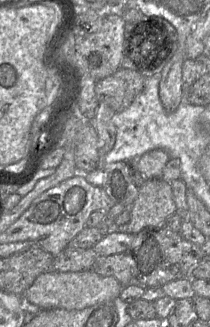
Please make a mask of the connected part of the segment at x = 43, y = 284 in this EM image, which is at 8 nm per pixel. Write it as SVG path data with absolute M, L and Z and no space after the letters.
M50 269L41 273L27 288L24 295L19 296L25 296L31 303L39 306L41 309L63 308L68 310L80 310L103 301L113 301L120 295L122 288L122 284L115 277L100 275L92 269L80 271L57 271Z

